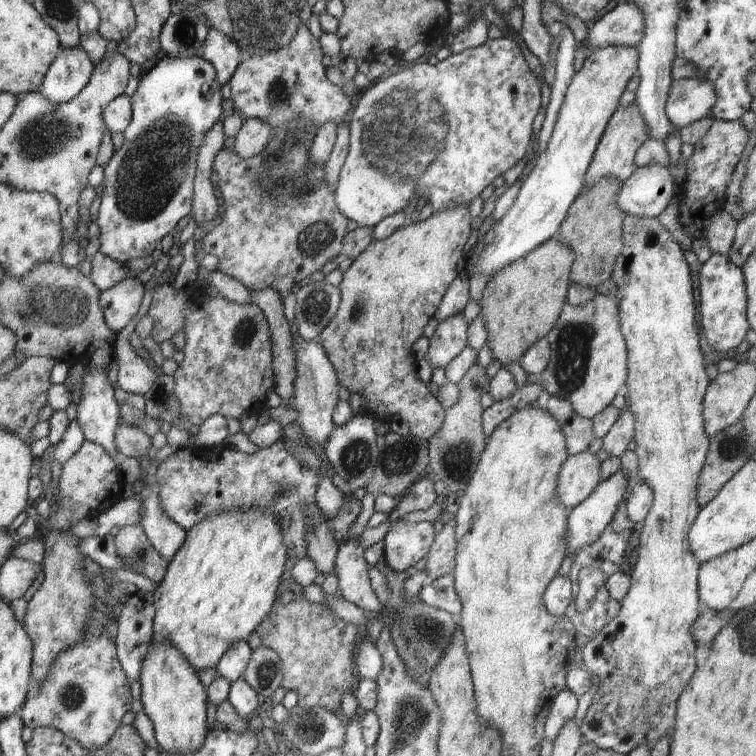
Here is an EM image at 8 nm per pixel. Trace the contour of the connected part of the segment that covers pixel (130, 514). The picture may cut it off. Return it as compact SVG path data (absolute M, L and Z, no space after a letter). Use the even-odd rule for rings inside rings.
M138 491L130 499L118 501L112 508L102 512L98 519L98 528L94 530L96 537L106 537L110 535L112 527L120 527L128 525L139 525L142 520L140 514L142 502L140 502L140 494Z

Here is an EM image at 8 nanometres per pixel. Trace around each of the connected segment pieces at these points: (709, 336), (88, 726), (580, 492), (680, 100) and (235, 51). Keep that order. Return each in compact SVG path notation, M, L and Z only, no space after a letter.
M713 253L708 261L703 264L700 270L700 320L699 329L705 334L706 342L716 350L716 352L730 352L738 348L745 339L749 331L747 320L747 296L743 271L738 266L732 264L727 255Z
M105 630L100 636L87 634L78 644L60 652L48 680L44 684L32 681L30 686L32 693L18 712L23 725L56 728L88 750L108 744L124 715L131 710L131 691L135 688L118 661L115 640Z
M588 449L564 460L558 472L556 496L567 513L584 502L601 482L600 464Z
M674 79L666 98L665 112L679 130L707 118L716 104L716 92L708 80Z
M210 27L201 49L200 55L212 64L218 84L223 86L229 83L243 56L236 44L222 32Z

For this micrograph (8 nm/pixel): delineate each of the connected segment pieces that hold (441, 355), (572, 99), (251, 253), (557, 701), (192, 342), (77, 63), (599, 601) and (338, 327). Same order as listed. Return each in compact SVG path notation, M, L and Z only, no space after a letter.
M454 314L450 319L439 322L438 327L430 340L427 358L433 368L446 366L466 348L467 324L462 314Z
M626 46L598 48L587 56L584 66L568 86L546 149L537 155L534 168L522 180L516 202L506 210L502 220L493 226L494 240L484 246L474 264L473 276L484 275L492 280L502 268L508 268L508 264L522 260L540 244L558 237L570 206L585 188L584 178L594 152L610 118L620 107L620 98L627 90L630 78L637 73L637 63L637 48Z
M299 130L295 136L288 135L284 142L286 146L282 158L270 159L268 162L262 157L265 151L250 160L240 158L233 148L224 148L218 152L212 168L218 174L224 215L222 222L199 241L201 250L204 250L206 255L218 258L216 272L236 279L250 292L272 288L278 292L282 302L291 294L292 288L304 278L317 278L318 272L326 262L339 260L342 240L348 230L348 219L340 213L335 195L328 190L324 182L325 166L313 168L310 151L304 148L299 137Z
M564 688L554 698L545 723L545 737L547 740L554 742L560 734L560 730L564 728L564 724L568 724L568 720L574 720L578 709L578 699L579 697L567 688Z
M158 284L155 287L150 310L147 312L153 321L152 338L159 345L165 340L171 340L176 332L186 334L186 345L183 349L184 360L179 364L174 376L176 399L180 400L182 416L201 426L204 420L214 414L220 414L227 420L240 420L245 413L256 416L260 408L264 408L268 394L273 392L273 343L271 331L266 316L253 303L237 304L225 300L218 292L216 296L208 296L208 292L198 298L198 302L190 304L186 294L176 292L171 284Z
M82 48L62 49L50 64L40 94L52 104L66 104L88 85L95 66Z
M606 584L596 592L592 605L584 612L574 610L574 604L566 610L565 618L573 625L576 634L582 634L586 638L593 638L606 626L607 603L610 600Z
M458 204L458 206L442 208L442 212L436 212L436 214L432 214L430 218L426 218L426 220L422 220L422 222L418 221L410 224L410 226L398 228L396 232L382 240L373 240L368 248L352 262L348 271L343 274L342 283L338 287L341 291L341 302L337 314L316 339L317 342L322 344L326 357L330 360L332 367L335 369L340 385L352 394L360 394L360 396L364 398L366 406L369 406L369 410L382 415L387 421L395 419L396 421L409 424L410 433L415 438L429 440L432 436L435 436L436 432L439 432L440 428L442 428L446 414L442 404L440 404L437 398L430 392L427 386L429 382L426 383L418 377L418 362L413 354L412 346L423 336L426 324L428 324L432 318L435 318L436 310L438 310L438 306L440 306L440 302L442 302L446 290L450 288L450 284L460 276L460 272L467 269L470 257L464 258L464 246L468 242L468 238L471 234L470 222L471 215L469 208L466 208L464 204Z

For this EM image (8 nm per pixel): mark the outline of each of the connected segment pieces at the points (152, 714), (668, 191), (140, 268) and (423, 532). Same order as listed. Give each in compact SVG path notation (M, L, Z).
M168 642L151 643L136 688L142 692L143 712L150 718L156 742L166 755L198 752L198 748L204 746L206 732L211 727L207 721L207 692L198 673L188 664L188 660L184 660L178 648L172 648Z
M637 167L620 186L618 208L626 215L657 218L678 193L668 167Z
M146 256L128 262L125 264L128 276L120 284L100 292L105 322L114 332L120 333L139 314L145 286L138 277L153 261L154 258Z
M392 515L394 517L394 523L392 524L392 528L388 530L388 533L386 536L384 536L384 553L383 556L386 558L386 564L392 568L392 570L396 570L396 572L403 572L406 571L410 567L420 567L421 563L424 561L426 554L428 554L428 550L430 549L430 546L432 546L432 542L434 542L434 538L436 535L436 532L434 532L434 526L429 521L422 521L418 523L414 522L402 522L402 520L398 520L398 522L395 521L395 515Z

